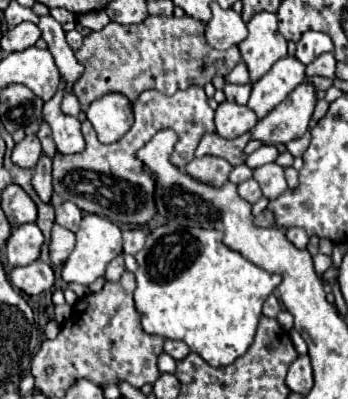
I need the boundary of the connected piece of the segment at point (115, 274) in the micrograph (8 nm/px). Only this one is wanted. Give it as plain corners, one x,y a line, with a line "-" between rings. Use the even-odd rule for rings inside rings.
119,254
117,258
113,258
107,266
107,272
105,272
105,278
111,280
111,282
117,282
121,278
121,274
125,272
125,264
123,264
123,254

